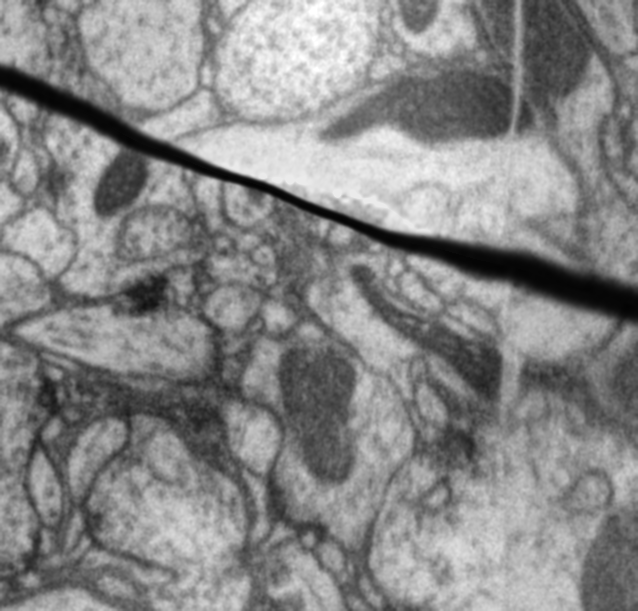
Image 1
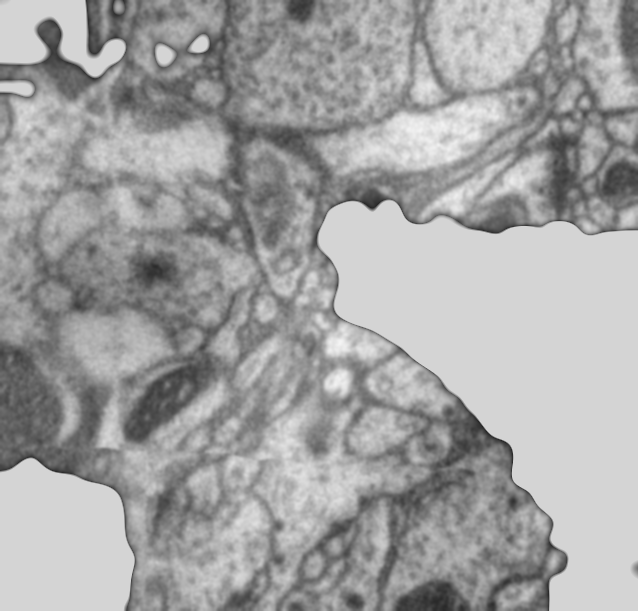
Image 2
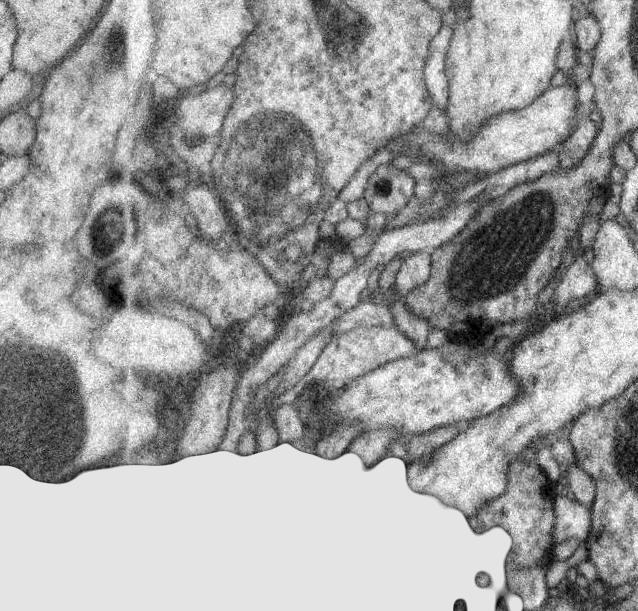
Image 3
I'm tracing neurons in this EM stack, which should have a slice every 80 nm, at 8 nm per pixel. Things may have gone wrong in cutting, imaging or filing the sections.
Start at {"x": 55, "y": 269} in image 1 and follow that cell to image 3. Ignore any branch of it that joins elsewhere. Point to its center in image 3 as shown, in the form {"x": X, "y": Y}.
{"x": 617, "y": 263}

